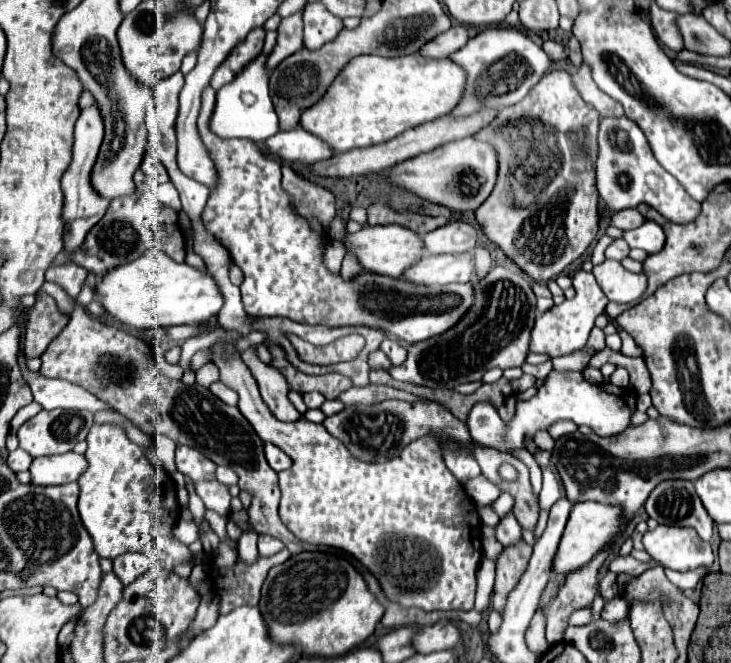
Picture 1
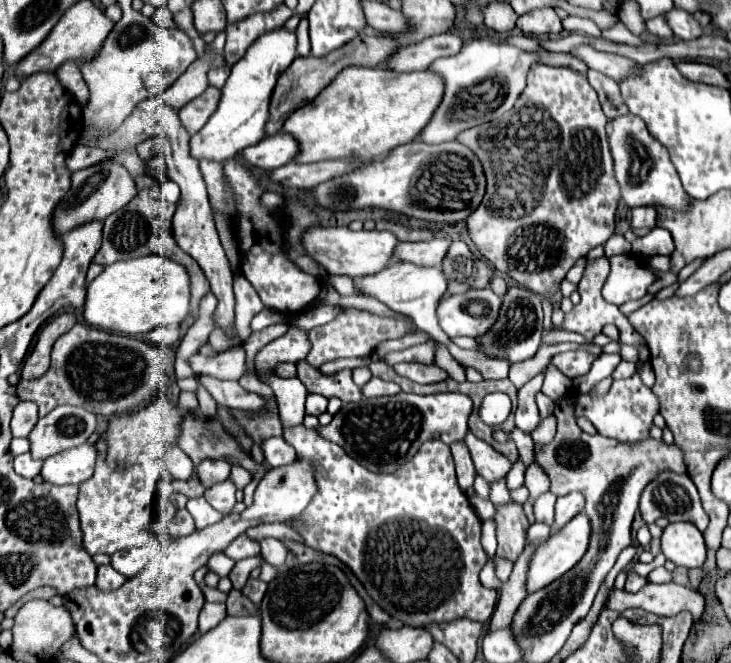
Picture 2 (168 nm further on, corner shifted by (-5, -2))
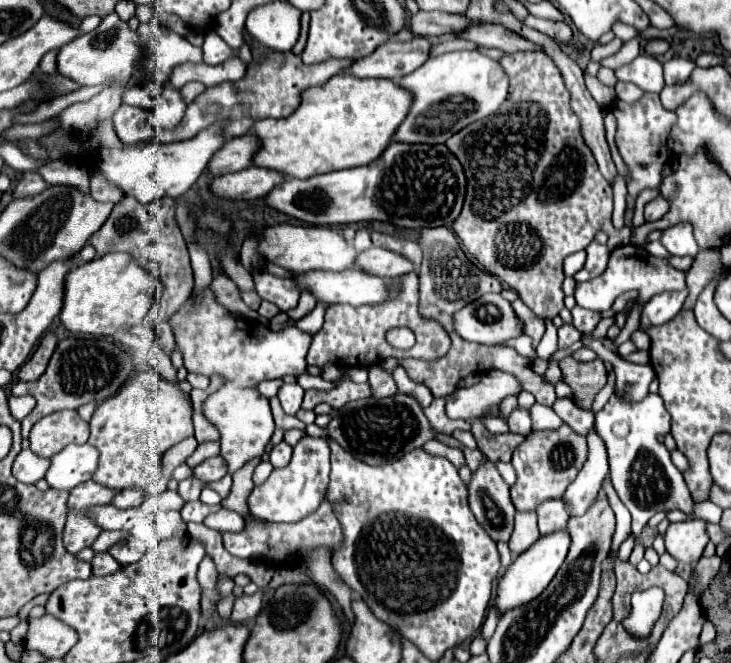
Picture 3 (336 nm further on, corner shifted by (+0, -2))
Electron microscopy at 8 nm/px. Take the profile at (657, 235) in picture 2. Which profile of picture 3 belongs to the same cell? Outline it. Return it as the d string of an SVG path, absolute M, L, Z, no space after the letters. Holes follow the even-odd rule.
M676 224L664 230L660 242L672 256L696 256L696 240L690 224Z

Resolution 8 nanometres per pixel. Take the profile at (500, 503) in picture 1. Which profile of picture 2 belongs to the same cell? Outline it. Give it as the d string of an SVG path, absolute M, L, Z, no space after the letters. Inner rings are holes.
M518 458L515 464L513 464L513 468L509 470L509 474L507 474L507 486L509 486L509 490L511 488L519 488L523 484L525 470L527 470L527 466Z

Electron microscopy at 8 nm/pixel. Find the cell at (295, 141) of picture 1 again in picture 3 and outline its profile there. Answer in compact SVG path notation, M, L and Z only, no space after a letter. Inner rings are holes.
M254 134L232 138L230 144L226 144L226 148L222 148L222 152L214 156L214 160L210 160L210 172L214 176L240 172L252 166L252 160L258 148L260 148L260 140Z

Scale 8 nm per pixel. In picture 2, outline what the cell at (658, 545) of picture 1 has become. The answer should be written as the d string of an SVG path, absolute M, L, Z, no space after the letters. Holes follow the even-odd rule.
M675 522L663 530L661 552L677 566L699 568L705 562L703 534L691 522Z

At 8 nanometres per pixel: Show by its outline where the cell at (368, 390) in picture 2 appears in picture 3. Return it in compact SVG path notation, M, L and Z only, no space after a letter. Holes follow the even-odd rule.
M372 366L370 368L370 378L368 384L372 388L374 398L386 398L396 392L396 382L390 372L386 372L382 366Z

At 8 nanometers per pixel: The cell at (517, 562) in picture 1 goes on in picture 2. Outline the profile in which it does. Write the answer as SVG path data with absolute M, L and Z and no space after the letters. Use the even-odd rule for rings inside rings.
M507 502L503 506L495 506L495 534L497 534L497 554L507 556L509 560L517 560L525 548L525 532L529 522L525 518L523 506L519 502Z

